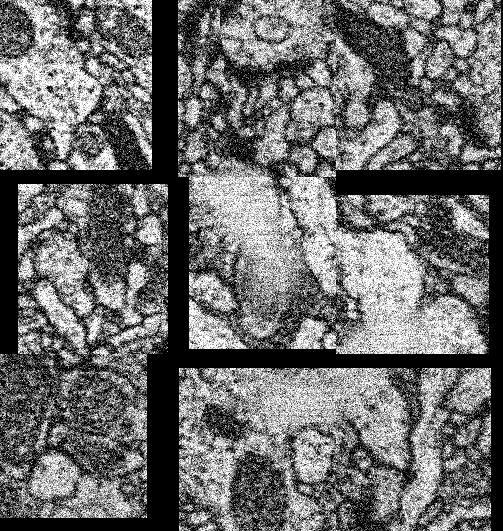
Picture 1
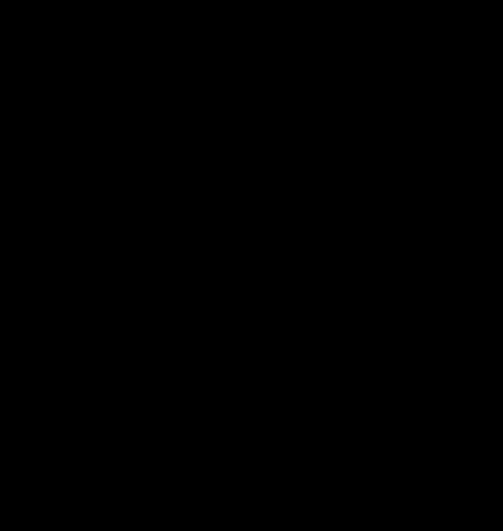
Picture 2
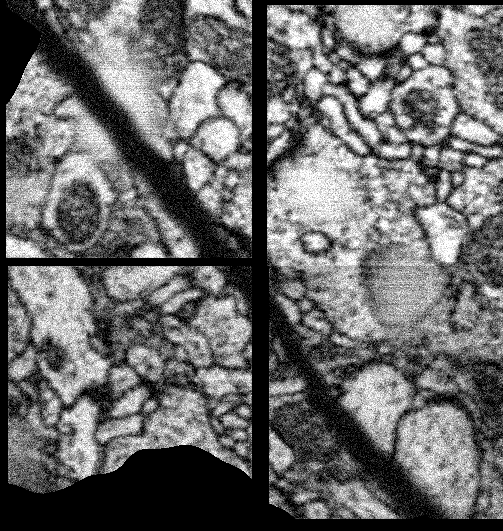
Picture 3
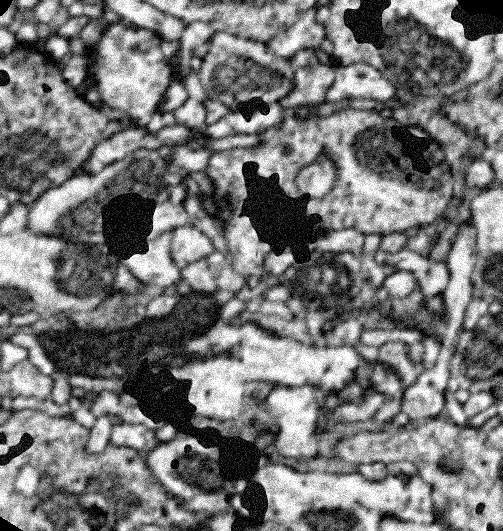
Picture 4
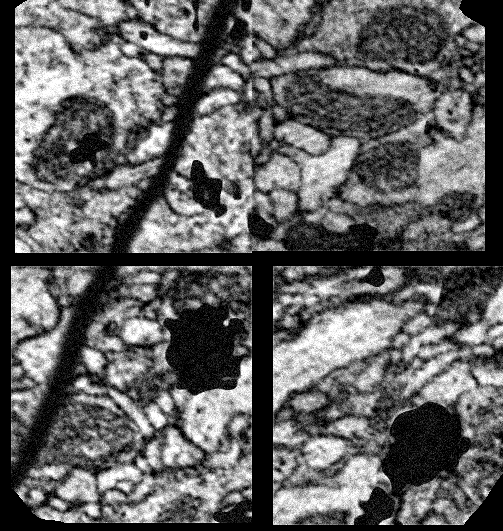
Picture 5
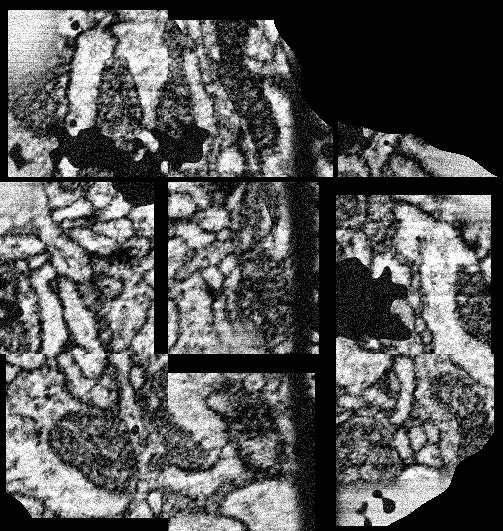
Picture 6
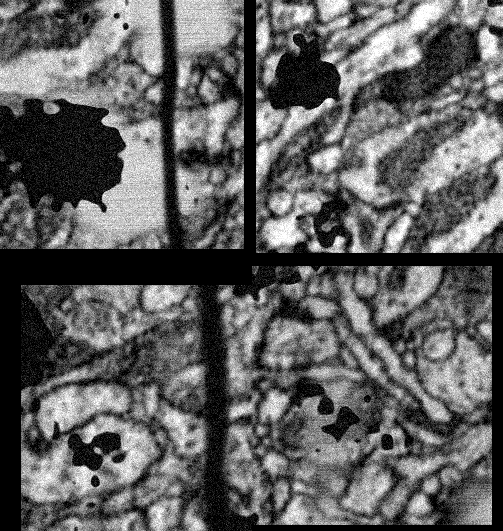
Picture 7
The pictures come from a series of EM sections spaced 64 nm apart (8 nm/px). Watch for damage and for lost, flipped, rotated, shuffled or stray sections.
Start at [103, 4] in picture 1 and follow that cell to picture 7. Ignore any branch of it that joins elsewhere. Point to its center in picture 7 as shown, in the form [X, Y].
[403, 165]

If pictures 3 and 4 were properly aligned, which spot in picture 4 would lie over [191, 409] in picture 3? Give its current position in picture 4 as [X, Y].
[439, 435]

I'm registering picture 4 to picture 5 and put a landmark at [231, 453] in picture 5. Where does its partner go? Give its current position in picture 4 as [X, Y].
[375, 424]

